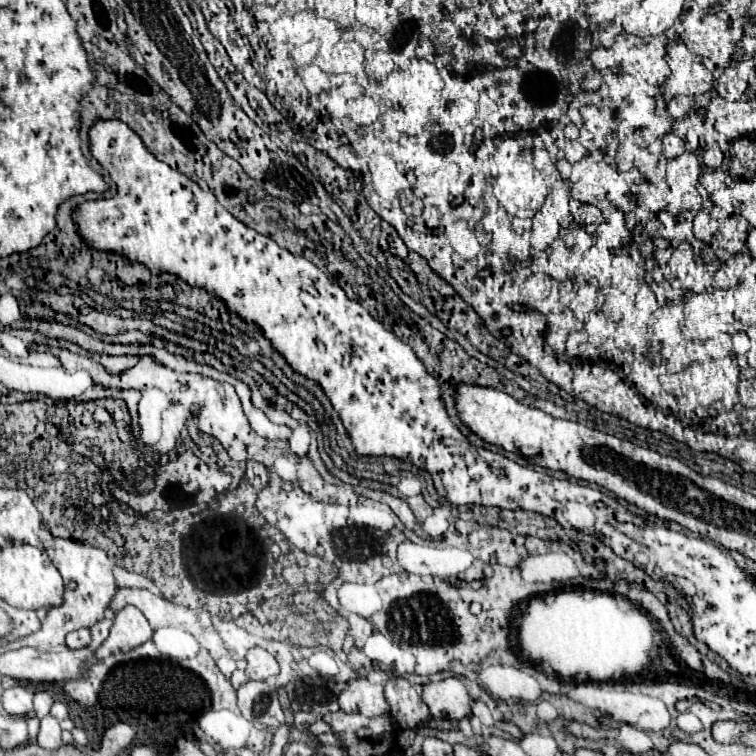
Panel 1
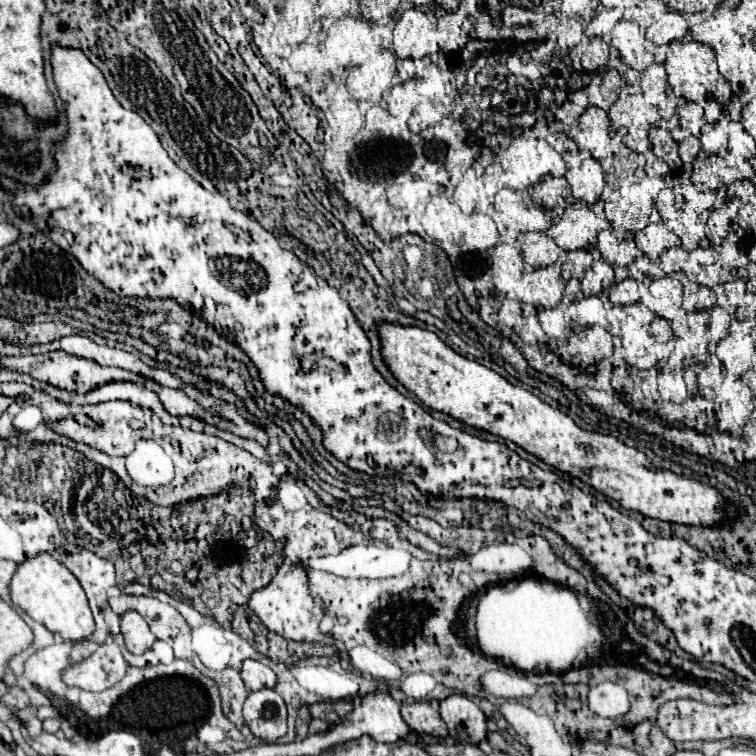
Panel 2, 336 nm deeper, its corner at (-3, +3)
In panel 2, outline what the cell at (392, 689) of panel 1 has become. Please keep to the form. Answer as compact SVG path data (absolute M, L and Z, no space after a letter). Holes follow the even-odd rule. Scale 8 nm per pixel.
M403 702L401 716L409 724L409 728L419 734L447 736L447 726L429 702Z

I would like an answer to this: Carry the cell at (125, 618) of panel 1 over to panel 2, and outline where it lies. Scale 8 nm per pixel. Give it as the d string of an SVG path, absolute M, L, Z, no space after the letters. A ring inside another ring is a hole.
M125 612L121 616L121 632L125 638L125 646L133 654L143 654L155 642L155 634L149 630L147 622L137 612Z

